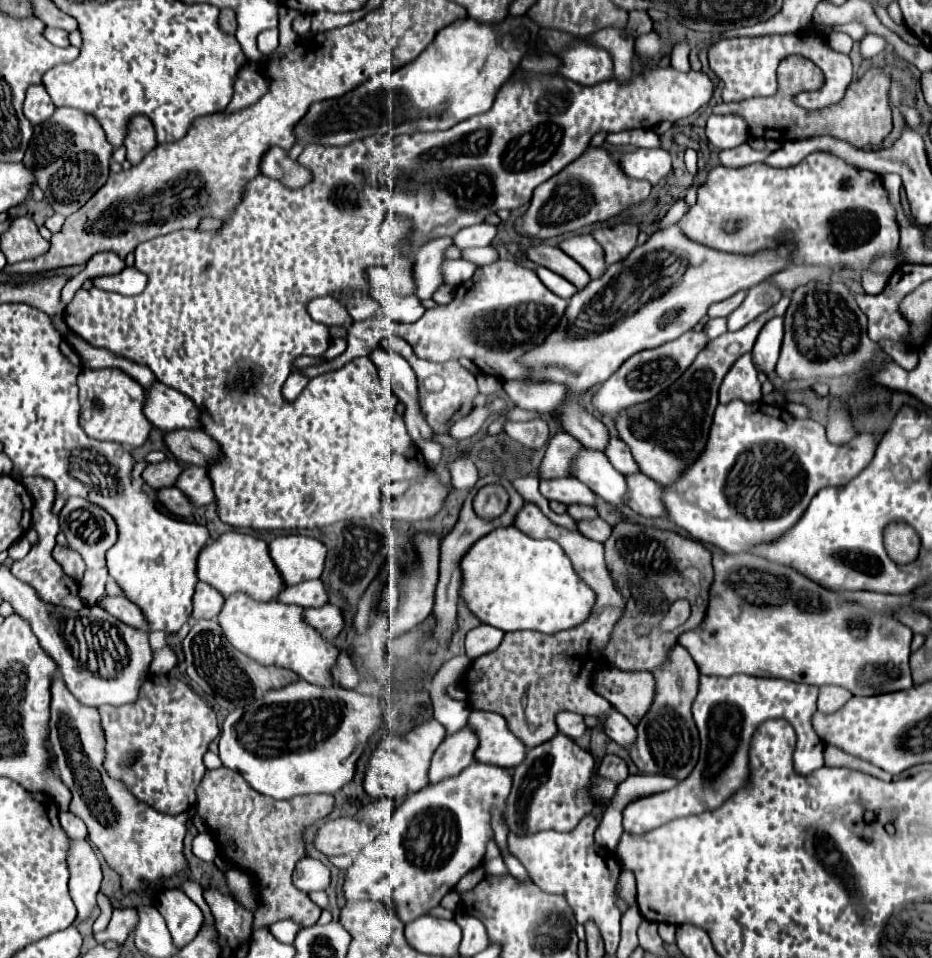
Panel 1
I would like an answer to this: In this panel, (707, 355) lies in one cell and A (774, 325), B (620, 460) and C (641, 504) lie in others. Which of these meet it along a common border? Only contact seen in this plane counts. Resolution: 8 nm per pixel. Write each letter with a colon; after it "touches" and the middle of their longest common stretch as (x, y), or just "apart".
A: touches (760, 330)
B: touches (631, 452)
C: touches (651, 479)

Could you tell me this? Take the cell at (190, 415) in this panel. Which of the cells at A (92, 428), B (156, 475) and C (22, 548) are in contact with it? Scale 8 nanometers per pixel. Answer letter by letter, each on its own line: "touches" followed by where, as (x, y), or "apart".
A: touches (142, 409)
B: apart
C: apart

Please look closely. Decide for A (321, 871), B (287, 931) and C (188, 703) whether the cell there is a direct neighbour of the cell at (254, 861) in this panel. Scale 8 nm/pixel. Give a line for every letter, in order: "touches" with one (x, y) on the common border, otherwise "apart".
A: touches (292, 874)
B: touches (287, 919)
C: touches (197, 787)

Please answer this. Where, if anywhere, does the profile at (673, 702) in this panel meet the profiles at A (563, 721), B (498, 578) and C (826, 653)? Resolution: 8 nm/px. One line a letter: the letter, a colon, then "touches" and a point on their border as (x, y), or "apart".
A: apart
B: apart
C: touches (690, 656)

